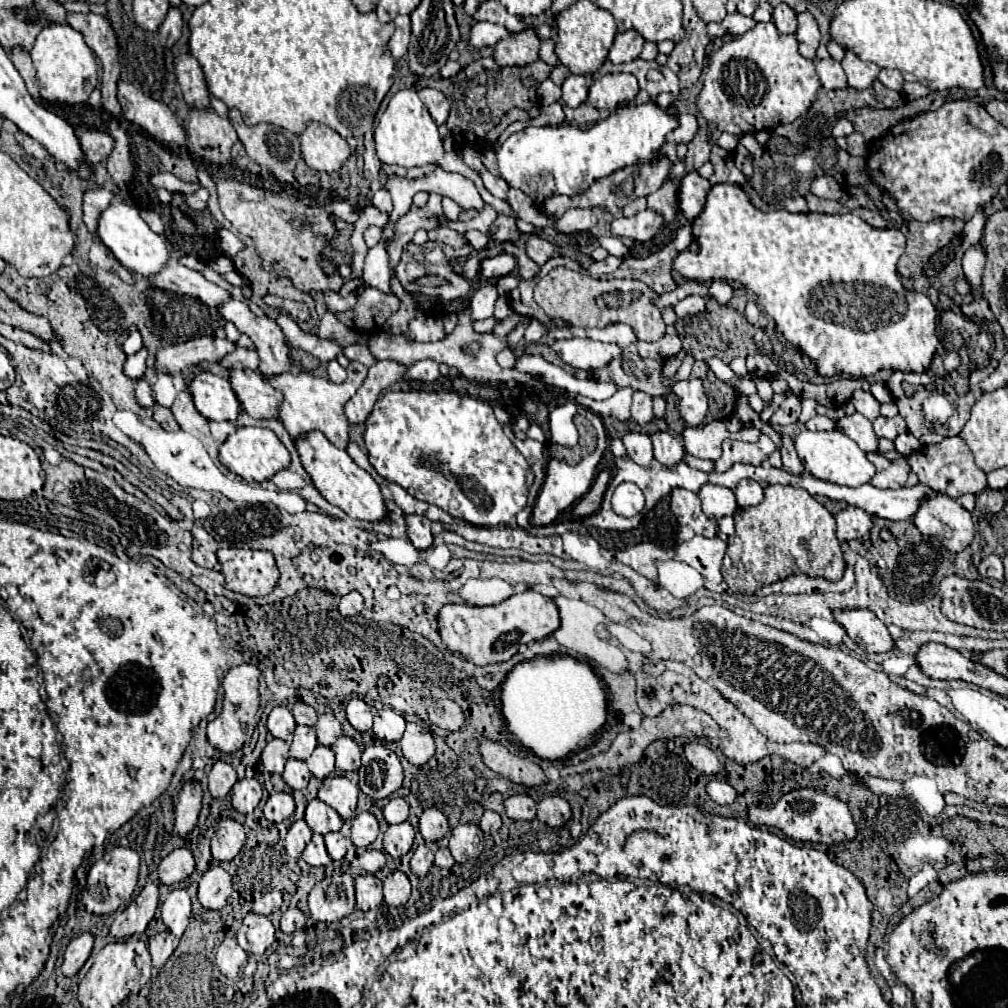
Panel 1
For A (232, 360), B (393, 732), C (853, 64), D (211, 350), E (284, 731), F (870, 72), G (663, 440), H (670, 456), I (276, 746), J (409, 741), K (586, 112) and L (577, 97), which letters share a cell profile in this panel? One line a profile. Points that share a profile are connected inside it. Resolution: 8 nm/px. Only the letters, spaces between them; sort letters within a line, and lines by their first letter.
A
B
C F
D
E
G H
I
J
K
L

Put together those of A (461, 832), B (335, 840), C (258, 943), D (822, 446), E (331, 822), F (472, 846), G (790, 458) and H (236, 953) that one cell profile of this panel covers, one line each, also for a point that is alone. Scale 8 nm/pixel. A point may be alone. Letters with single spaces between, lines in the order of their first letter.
A F
B
C
D
E
G
H

